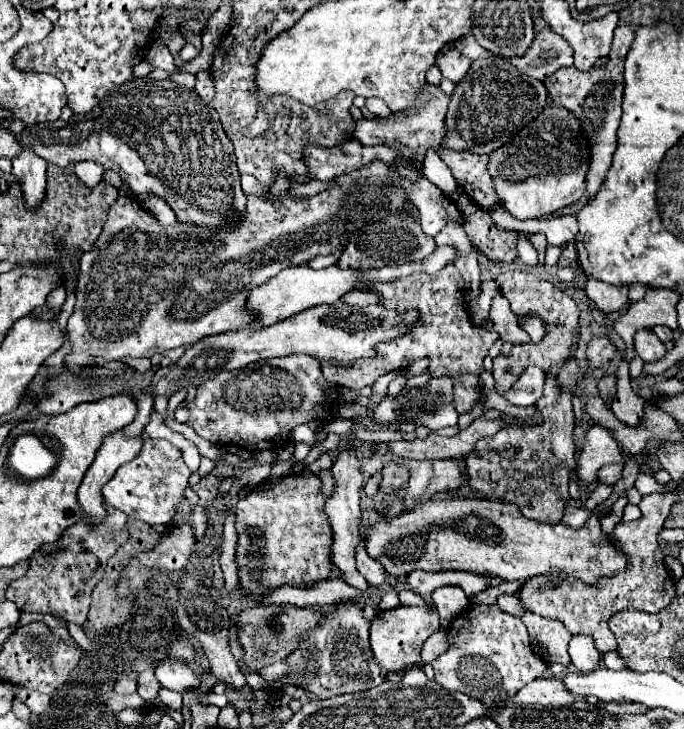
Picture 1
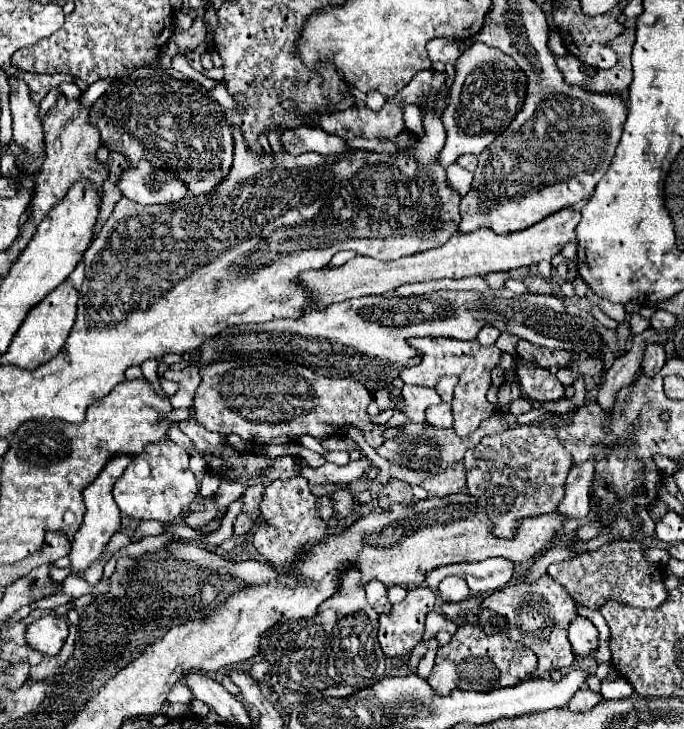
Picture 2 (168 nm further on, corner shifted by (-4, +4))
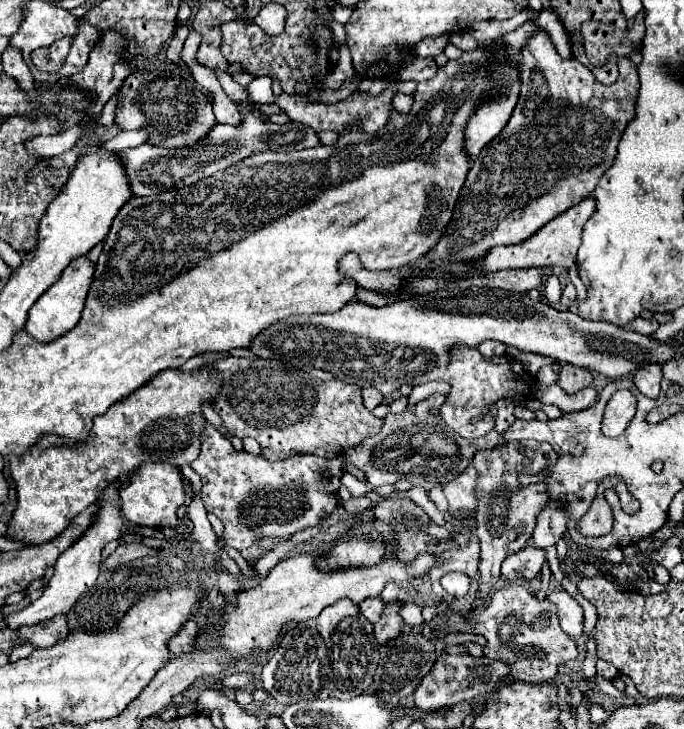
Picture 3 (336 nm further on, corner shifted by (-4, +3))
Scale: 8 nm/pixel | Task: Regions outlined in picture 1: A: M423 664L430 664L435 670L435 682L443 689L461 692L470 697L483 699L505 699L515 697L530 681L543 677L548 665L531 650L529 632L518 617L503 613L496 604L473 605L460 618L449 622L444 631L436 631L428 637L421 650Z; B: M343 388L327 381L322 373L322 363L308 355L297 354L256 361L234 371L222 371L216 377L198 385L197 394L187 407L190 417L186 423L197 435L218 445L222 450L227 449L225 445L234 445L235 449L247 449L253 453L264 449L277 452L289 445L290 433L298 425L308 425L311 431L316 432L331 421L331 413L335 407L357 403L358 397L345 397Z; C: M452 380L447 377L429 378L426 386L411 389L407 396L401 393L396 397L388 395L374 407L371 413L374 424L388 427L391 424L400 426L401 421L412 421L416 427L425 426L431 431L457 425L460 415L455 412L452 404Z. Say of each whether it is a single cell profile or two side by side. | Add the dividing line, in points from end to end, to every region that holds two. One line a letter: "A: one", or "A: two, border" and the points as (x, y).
A: two, border (446, 630), (445, 636), (448, 647), (430, 664)
B: one
C: one

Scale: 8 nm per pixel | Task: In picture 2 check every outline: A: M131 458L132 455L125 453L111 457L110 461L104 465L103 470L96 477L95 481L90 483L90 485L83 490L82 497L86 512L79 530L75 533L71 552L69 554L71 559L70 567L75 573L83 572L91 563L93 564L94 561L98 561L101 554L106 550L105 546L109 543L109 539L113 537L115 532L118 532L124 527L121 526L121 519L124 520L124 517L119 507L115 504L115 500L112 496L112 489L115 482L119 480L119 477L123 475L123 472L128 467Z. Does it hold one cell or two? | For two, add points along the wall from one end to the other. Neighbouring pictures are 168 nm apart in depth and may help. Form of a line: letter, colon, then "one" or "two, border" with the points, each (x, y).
A: one

